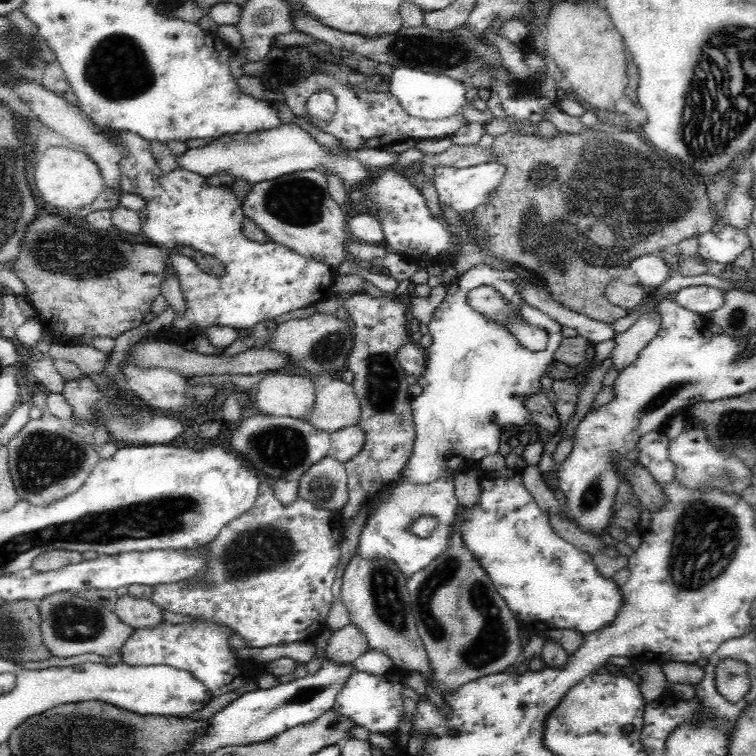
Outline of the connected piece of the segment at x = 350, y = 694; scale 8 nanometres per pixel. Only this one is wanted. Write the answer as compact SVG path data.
M394 670L382 675L352 672L343 690L337 695L333 706L342 715L354 720L356 726L367 728L369 734L378 732L386 736L398 734L398 723L406 720L401 691L406 687L404 671Z

